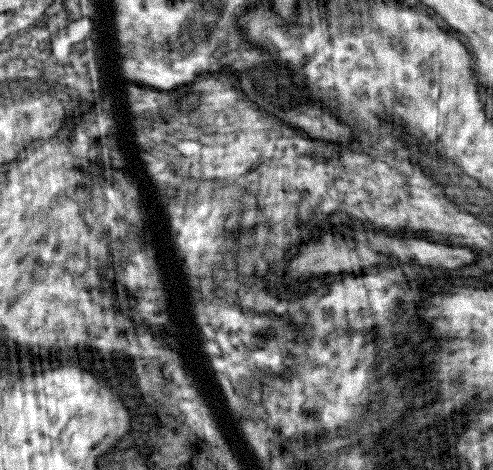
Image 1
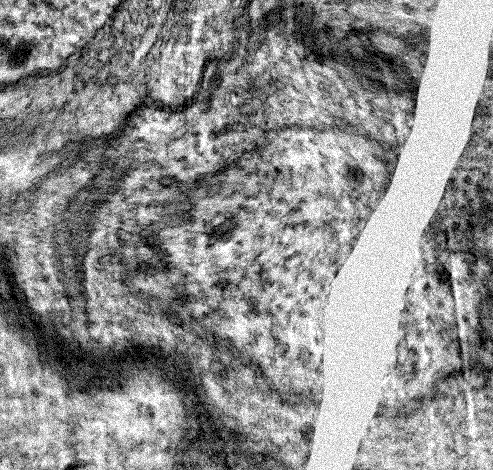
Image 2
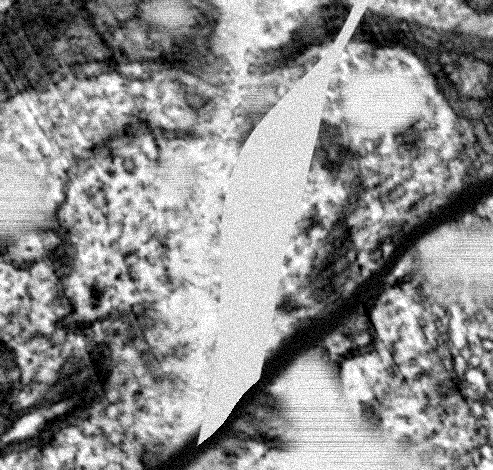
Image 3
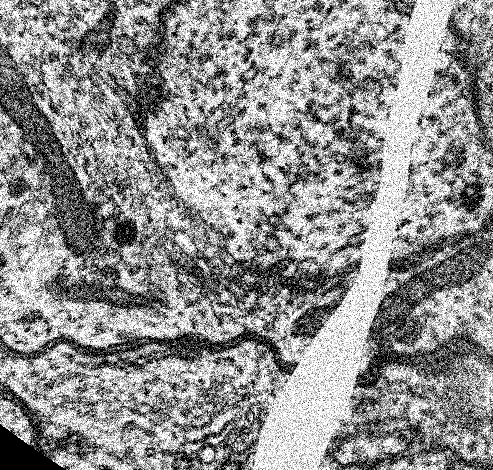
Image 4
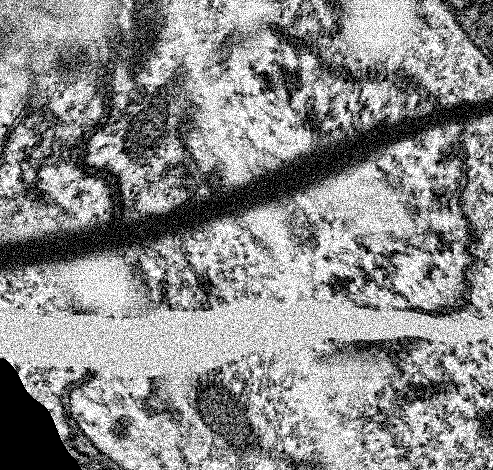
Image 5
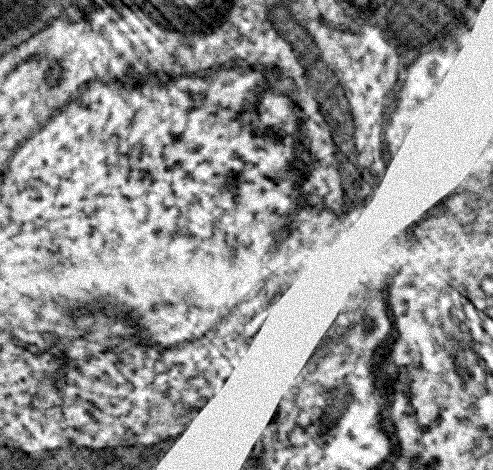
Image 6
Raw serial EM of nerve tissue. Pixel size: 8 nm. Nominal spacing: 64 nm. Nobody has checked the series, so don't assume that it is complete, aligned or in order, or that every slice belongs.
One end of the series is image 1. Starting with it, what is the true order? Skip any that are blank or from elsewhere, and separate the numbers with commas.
1, 3, 2, 6, 4, 5

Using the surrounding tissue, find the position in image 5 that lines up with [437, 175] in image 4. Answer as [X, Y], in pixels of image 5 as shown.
[293, 131]

